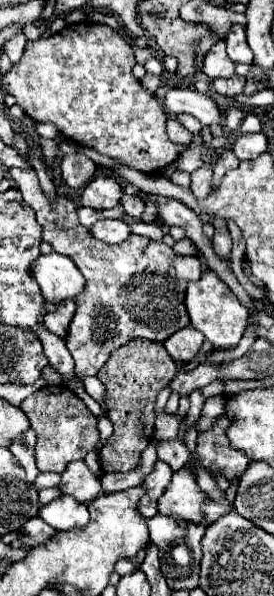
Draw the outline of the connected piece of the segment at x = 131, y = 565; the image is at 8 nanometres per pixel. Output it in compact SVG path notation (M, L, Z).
M149 544L141 550L141 557L137 555L134 559L119 559L114 567L114 571L117 572L121 577L128 573L132 573L138 565L136 563L140 564L140 562L143 562L148 546Z

